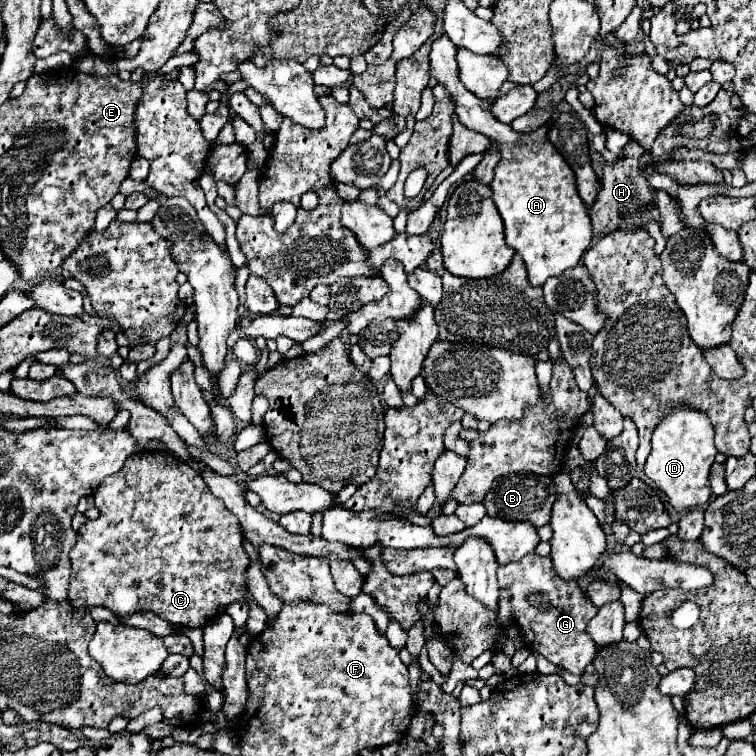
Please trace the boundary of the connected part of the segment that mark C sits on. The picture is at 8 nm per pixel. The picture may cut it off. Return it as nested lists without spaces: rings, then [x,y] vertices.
[[[140,451],[136,455],[130,455],[130,459],[126,459],[124,467],[118,473],[114,473],[102,481],[102,487],[98,487],[98,491],[94,493],[94,503],[100,511],[100,517],[86,519],[86,523],[78,529],[78,541],[74,545],[74,551],[70,551],[72,575],[70,575],[68,597],[70,597],[70,603],[74,607],[96,607],[96,605],[100,605],[100,607],[108,607],[118,617],[128,617],[128,615],[134,615],[138,611],[152,611],[152,613],[160,615],[162,619],[176,623],[176,625],[182,625],[182,627],[204,627],[210,619],[214,619],[214,615],[224,613],[224,607],[228,607],[232,601],[246,599],[250,603],[250,613],[246,622],[248,633],[257,636],[267,628],[268,617],[266,612],[250,599],[250,595],[246,591],[246,567],[250,565],[250,559],[246,559],[246,551],[242,551],[242,539],[244,537],[242,537],[238,519],[224,507],[224,503],[218,497],[212,495],[212,491],[206,487],[204,479],[190,465],[176,459],[168,451]]]

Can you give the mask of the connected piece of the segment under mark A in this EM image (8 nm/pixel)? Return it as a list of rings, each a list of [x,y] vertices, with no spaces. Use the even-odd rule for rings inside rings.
[[[446,35],[438,37],[432,43],[432,49],[430,49],[430,77],[436,79],[438,85],[442,85],[446,91],[450,91],[450,97],[454,99],[454,105],[456,105],[458,121],[464,127],[476,129],[476,131],[484,133],[486,137],[498,141],[498,145],[500,145],[502,159],[498,161],[496,175],[494,175],[494,179],[490,183],[490,187],[494,191],[492,199],[494,199],[494,203],[496,203],[496,207],[500,211],[500,217],[504,221],[506,243],[512,249],[516,249],[516,253],[520,253],[520,257],[526,263],[530,285],[534,285],[534,287],[544,285],[548,277],[558,277],[568,267],[578,265],[584,251],[590,247],[592,225],[590,225],[588,209],[586,209],[586,205],[582,203],[582,199],[578,195],[574,171],[568,167],[564,157],[556,151],[556,147],[546,137],[548,125],[538,127],[536,131],[530,131],[530,133],[518,133],[510,125],[504,125],[498,119],[494,119],[494,115],[490,113],[490,103],[486,103],[484,99],[478,99],[470,91],[466,91],[466,87],[462,87],[462,83],[458,79],[458,67],[456,67],[456,47],[454,47],[454,43],[450,43],[450,39]]]

